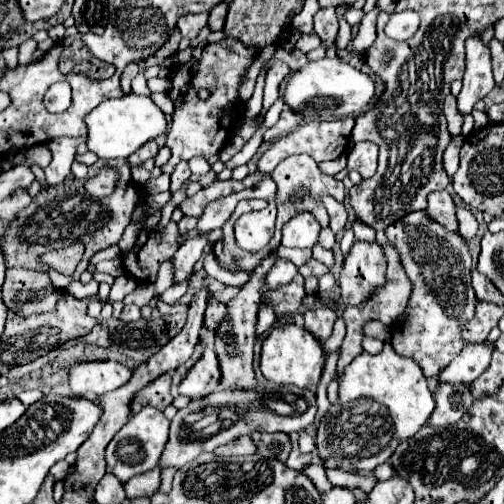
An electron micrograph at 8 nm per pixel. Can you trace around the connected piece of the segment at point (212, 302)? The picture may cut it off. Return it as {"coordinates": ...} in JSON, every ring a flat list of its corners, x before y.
{"coordinates":[[209,297,209,303,207,303,207,311,205,311,205,329,209,331,215,331,219,329,219,325,223,323,221,319,227,317,227,305,217,301,215,297]]}

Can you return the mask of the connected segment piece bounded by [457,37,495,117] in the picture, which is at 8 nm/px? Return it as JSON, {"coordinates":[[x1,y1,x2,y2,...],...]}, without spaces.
{"coordinates":[[479,37,465,41,467,51,467,71,463,77,463,89,457,97,457,109,465,117,473,111,473,105,483,99,493,87,495,79,491,73,491,55,489,49,481,43]]}

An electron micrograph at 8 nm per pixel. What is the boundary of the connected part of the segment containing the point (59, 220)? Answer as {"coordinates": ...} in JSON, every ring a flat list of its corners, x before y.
{"coordinates":[[117,159,115,163,107,163,107,165,113,165,119,169,119,185,109,197,103,197,103,199,89,197,83,187,83,179,67,179,57,187,47,187,39,191,33,197,31,205,25,211,21,211,21,215,17,217,17,223,13,223,13,227,9,229,9,235,1,239,1,251,5,251,7,267,43,269,39,259,49,249,63,249,73,243,83,243,85,253,75,271,79,275,97,251,119,243,125,227,129,225,131,211,141,201,141,187,133,183,129,165,125,159]]}

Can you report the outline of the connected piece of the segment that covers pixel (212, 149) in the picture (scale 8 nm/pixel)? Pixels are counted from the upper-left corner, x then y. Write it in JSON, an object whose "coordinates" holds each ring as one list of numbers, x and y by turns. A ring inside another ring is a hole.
{"coordinates":[[223,39,221,43,213,43,207,49,203,49,203,59,189,61,185,65,177,65,171,71,173,87,171,89,171,99,175,101,175,113,171,127,167,131,167,147,171,149,171,159,163,165,163,173,171,173,173,167,179,161,189,161,195,155,201,155,205,159,213,157,227,141,227,131,223,127,223,115,221,109,237,109,241,107,237,99,237,87,243,71,253,63,257,55,249,51,243,45,237,45,235,39],[199,89,209,89,211,97,209,99,199,99,197,91]]}

